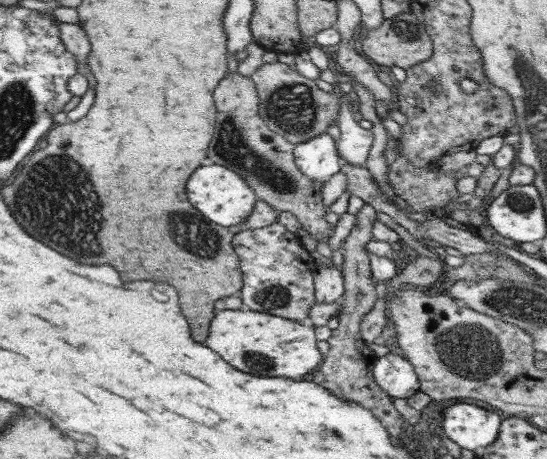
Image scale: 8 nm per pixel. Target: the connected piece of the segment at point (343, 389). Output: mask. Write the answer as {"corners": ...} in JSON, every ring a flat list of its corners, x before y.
{"corners":[[366,204,364,209,358,214,358,222,356,222,353,231,350,232,350,236,342,242,344,250,342,270,344,278,346,278,344,311,342,311,342,316,340,316,340,328,334,330,334,336,330,338,332,348,330,348,330,352,326,356,326,362,322,364,322,372,315,370,311,376,314,376,314,382,330,389,330,392,336,394,338,398,348,400,348,402,353,402,354,400,368,408,368,410,373,411,381,419,382,424,390,430,390,434,396,438,396,436,402,434,402,428,404,428,405,423,404,418,394,408,392,396,382,389,378,385,378,381,374,379,374,365,378,357,368,348,366,342,362,340,362,334,360,334,362,320,376,306,380,294,380,288,374,286,371,260,368,252,366,252,366,244,373,240,372,224,378,218,376,213,377,211,372,205]]}

